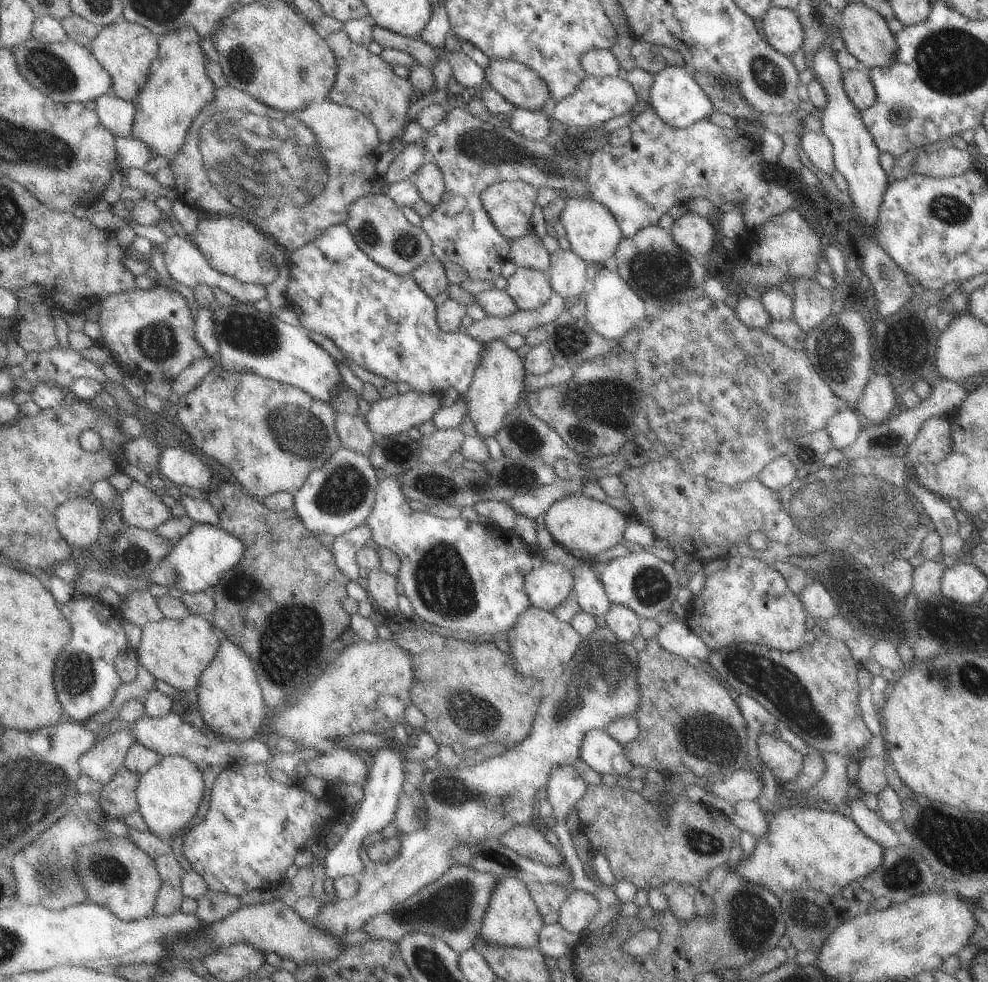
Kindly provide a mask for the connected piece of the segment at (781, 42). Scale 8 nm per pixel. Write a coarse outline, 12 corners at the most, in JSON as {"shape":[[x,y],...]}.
{"shape":[[771,6],[762,18],[768,42],[789,58],[802,46],[792,9]]}

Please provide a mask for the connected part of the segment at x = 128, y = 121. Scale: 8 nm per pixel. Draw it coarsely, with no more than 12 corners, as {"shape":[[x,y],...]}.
{"shape":[[114,93],[97,100],[95,111],[116,139],[132,138],[132,101]]}

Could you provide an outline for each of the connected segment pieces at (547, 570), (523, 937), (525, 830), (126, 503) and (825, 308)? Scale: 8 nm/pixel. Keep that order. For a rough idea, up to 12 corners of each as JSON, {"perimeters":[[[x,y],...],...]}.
{"perimeters":[[[542,562],[525,578],[535,607],[553,611],[573,592],[560,563]],[[498,877],[480,938],[538,946],[541,914],[520,877]],[[535,826],[511,828],[498,840],[549,867],[565,862]],[[133,482],[117,507],[127,527],[156,531],[173,517],[161,496]],[[798,277],[793,318],[807,332],[830,314],[832,294]]]}

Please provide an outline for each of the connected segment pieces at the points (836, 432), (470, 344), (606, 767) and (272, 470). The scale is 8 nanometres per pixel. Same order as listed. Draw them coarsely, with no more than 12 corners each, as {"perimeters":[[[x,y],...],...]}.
{"perimeters":[[[842,405],[826,426],[833,448],[846,448],[860,432],[853,407]],[[345,223],[290,257],[285,302],[368,372],[469,390],[483,344]],[[605,729],[591,730],[579,757],[596,772],[632,769],[624,747]],[[216,364],[178,400],[192,442],[262,500],[341,442],[336,410]]]}

